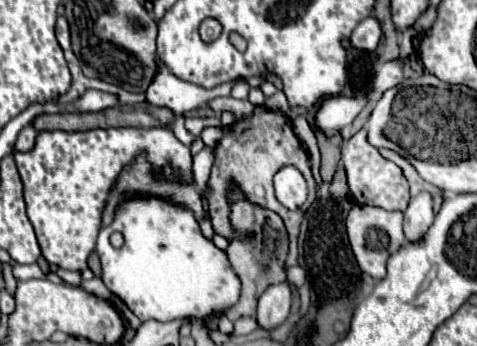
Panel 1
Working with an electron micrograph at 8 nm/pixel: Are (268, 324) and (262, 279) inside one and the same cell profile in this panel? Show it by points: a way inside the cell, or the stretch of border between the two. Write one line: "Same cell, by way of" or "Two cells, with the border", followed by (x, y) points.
Two cells, with the border (255, 317), (257, 311), (257, 304), (259, 298), (263, 295), (263, 292), (266, 292), (267, 288), (270, 288), (275, 284), (282, 284), (287, 279)

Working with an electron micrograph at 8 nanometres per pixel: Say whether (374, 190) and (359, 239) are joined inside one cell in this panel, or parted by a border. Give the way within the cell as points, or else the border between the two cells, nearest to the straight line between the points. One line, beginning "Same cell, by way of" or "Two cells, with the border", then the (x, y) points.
Two cells, with the border (355, 204), (374, 206), (390, 211), (404, 212)

